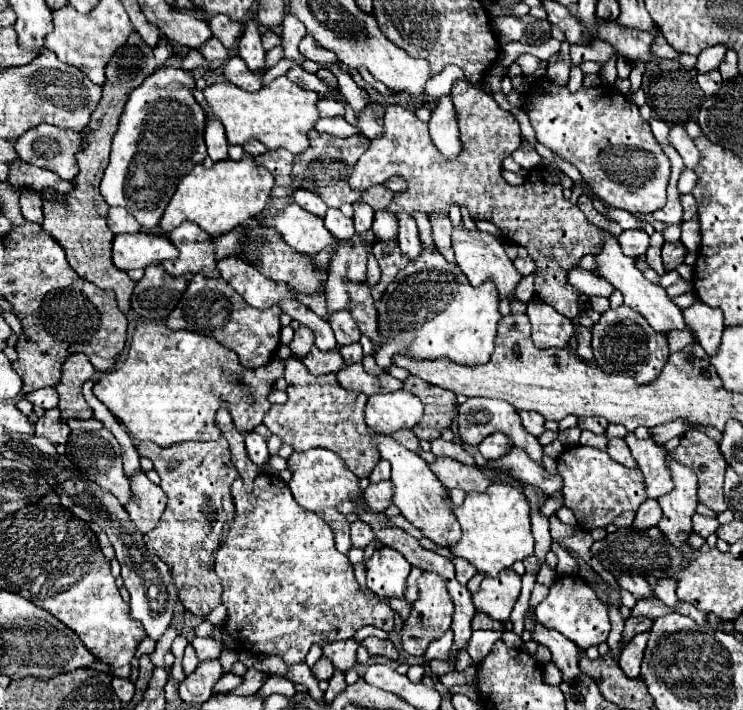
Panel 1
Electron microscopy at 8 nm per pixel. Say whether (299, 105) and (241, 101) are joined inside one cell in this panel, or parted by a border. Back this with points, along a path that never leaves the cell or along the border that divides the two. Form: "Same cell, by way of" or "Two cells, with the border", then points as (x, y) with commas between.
Same cell, by way of (270, 114)

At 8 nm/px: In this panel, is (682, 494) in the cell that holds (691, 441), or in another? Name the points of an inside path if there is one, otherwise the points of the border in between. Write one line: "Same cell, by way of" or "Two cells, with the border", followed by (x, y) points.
Two cells, with the border (671, 457), (673, 457), (674, 460), (680, 462), (680, 464), (690, 467), (694, 471), (694, 474), (697, 476), (698, 479), (697, 495), (699, 503)

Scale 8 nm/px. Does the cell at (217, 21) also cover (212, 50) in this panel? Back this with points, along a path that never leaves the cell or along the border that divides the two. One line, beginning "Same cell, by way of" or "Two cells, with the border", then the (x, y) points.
Two cells, with the border (213, 37), (215, 39), (218, 39), (227, 49), (231, 51)

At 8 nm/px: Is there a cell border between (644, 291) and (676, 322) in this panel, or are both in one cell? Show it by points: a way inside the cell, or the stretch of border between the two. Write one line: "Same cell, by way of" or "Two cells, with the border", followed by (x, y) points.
Same cell, by way of (676, 321)

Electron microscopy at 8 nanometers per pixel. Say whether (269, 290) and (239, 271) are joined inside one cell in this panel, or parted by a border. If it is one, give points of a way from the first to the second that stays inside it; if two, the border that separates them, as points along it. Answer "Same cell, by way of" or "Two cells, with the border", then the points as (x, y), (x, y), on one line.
Same cell, by way of (252, 290)

